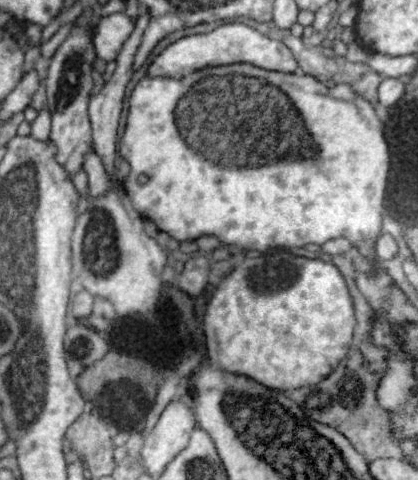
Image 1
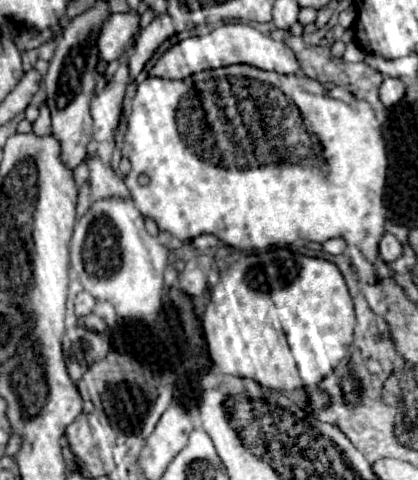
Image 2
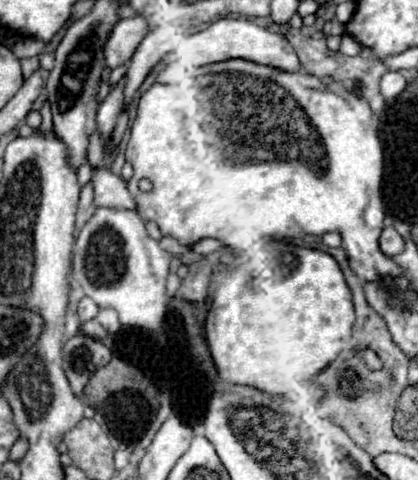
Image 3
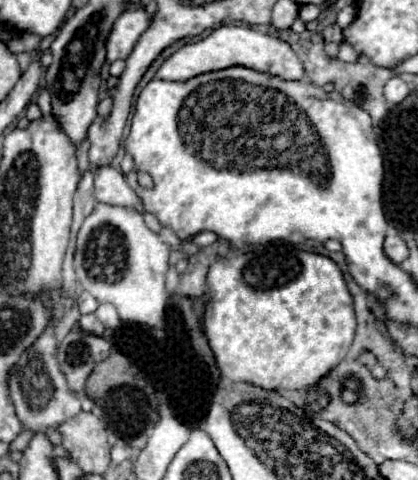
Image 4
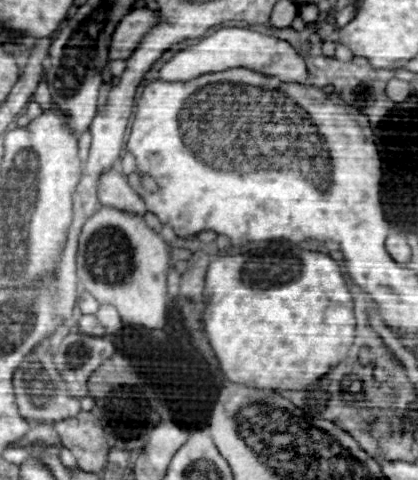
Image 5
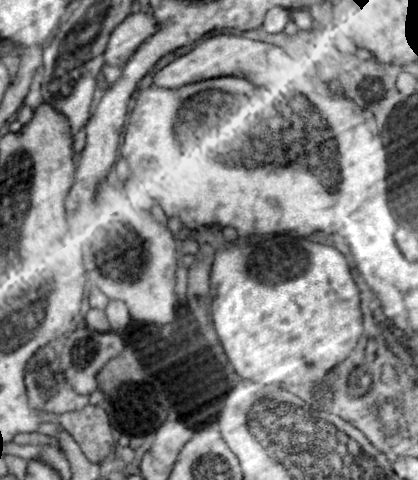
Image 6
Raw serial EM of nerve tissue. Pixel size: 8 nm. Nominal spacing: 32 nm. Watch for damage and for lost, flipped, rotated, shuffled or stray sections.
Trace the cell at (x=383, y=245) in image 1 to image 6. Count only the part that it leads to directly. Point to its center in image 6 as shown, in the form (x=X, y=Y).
(x=409, y=246)

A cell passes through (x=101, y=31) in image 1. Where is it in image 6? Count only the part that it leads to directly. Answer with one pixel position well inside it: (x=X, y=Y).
(x=138, y=27)

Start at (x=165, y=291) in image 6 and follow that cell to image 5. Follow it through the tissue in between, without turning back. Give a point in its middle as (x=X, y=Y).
(x=122, y=263)

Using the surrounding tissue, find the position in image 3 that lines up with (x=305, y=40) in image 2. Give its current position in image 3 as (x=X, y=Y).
(x=303, y=34)

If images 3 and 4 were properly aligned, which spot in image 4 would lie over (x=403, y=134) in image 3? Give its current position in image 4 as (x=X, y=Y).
(x=405, y=140)

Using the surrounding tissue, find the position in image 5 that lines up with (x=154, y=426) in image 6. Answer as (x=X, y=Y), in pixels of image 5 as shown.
(x=147, y=432)

